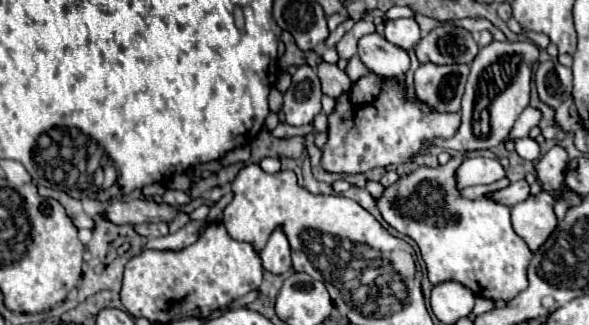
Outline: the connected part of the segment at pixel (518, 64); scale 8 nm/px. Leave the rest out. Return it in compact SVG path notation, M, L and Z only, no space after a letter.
M493 41L491 45L481 47L479 55L471 63L471 73L461 103L463 123L451 139L437 141L437 145L441 145L439 149L475 151L475 149L491 149L503 143L515 119L529 105L531 67L537 61L537 57L539 49L531 41L517 41L517 43Z

